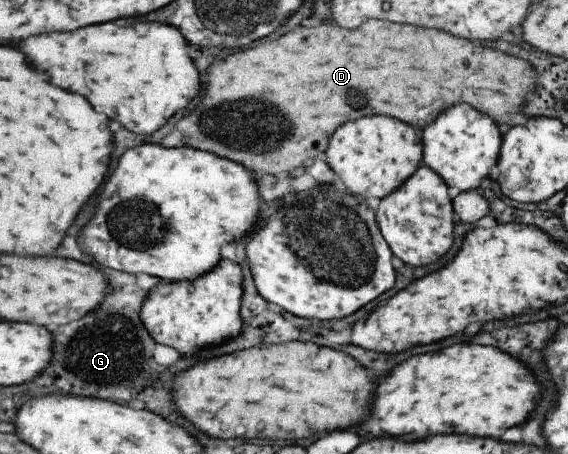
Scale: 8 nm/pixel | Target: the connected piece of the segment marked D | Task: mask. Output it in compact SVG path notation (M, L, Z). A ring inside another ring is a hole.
M367 19L358 29L340 29L338 25L322 23L318 27L292 29L278 39L258 41L250 49L214 59L206 69L206 83L200 99L188 109L188 115L176 123L176 129L184 133L184 146L232 159L254 170L258 177L278 176L320 157L328 147L330 135L356 117L380 113L410 123L412 127L424 127L438 115L438 111L462 101L488 117L498 119L504 113L520 109L532 83L534 73L526 61L494 49L476 47L470 41L452 37L444 31L376 19ZM268 131L276 131L278 135L272 137L278 139L260 137Z

